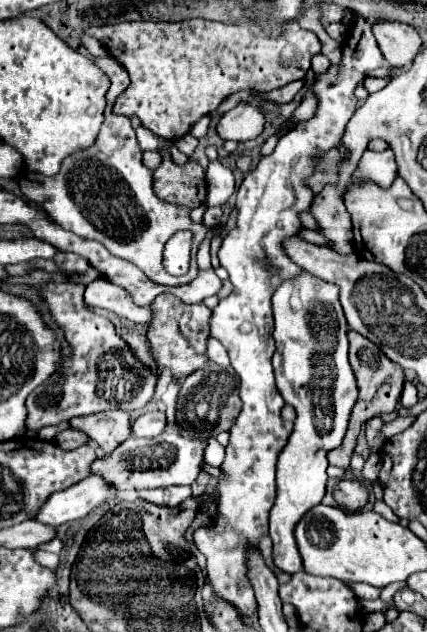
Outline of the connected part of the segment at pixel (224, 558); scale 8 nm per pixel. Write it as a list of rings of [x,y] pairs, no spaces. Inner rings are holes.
[[[359,16],[357,18],[355,26],[349,30],[349,34],[343,42],[343,62],[341,62],[341,66],[331,66],[329,72],[319,76],[317,82],[313,82],[313,86],[311,86],[311,90],[319,98],[319,108],[317,108],[315,116],[311,120],[299,122],[291,132],[287,132],[277,142],[275,150],[269,156],[263,156],[259,160],[259,164],[255,166],[255,170],[245,176],[245,180],[241,182],[239,192],[237,192],[237,204],[235,204],[237,206],[237,222],[235,222],[235,228],[223,238],[223,244],[219,248],[221,266],[229,272],[231,282],[233,282],[235,288],[213,310],[211,336],[217,338],[227,348],[229,358],[231,358],[231,366],[241,376],[239,396],[241,396],[243,408],[241,408],[241,414],[235,418],[233,426],[229,428],[229,444],[225,446],[225,462],[221,464],[221,470],[227,474],[227,482],[219,482],[219,492],[217,492],[219,514],[217,514],[217,520],[211,526],[199,528],[193,536],[195,536],[195,548],[201,554],[205,554],[205,558],[207,558],[207,578],[213,582],[213,592],[219,594],[219,598],[227,598],[227,602],[235,604],[237,610],[241,614],[247,614],[247,616],[257,612],[257,606],[255,606],[255,596],[253,596],[251,584],[247,582],[247,564],[245,564],[243,540],[257,546],[259,538],[269,532],[267,530],[269,510],[275,502],[275,462],[277,462],[277,456],[283,450],[283,446],[287,444],[287,438],[291,434],[291,422],[285,422],[279,416],[281,408],[285,406],[285,400],[275,386],[275,376],[273,376],[273,366],[271,366],[271,356],[275,352],[271,296],[281,282],[291,280],[291,278],[295,278],[303,272],[303,268],[299,268],[295,262],[291,262],[291,258],[287,256],[287,252],[283,248],[283,242],[287,238],[299,238],[301,236],[299,232],[301,232],[303,224],[299,220],[299,214],[309,212],[309,206],[313,202],[311,190],[303,190],[303,186],[299,186],[299,178],[303,178],[303,174],[307,174],[307,158],[311,158],[311,154],[315,154],[315,150],[329,150],[331,146],[337,146],[341,142],[341,138],[345,134],[345,126],[347,126],[349,118],[353,116],[353,112],[357,108],[357,98],[353,94],[355,86],[359,84],[359,80],[365,78],[365,70],[375,70],[383,62],[381,50],[375,42],[375,36],[371,34],[371,26],[377,20],[379,20],[379,16],[375,16],[375,18]],[[263,254],[271,254],[271,258],[275,258],[275,262],[279,262],[279,266],[283,266],[283,274],[279,274],[279,278],[271,278],[271,274],[267,274],[267,270],[263,270],[263,262],[259,262],[259,258],[263,258]]]

